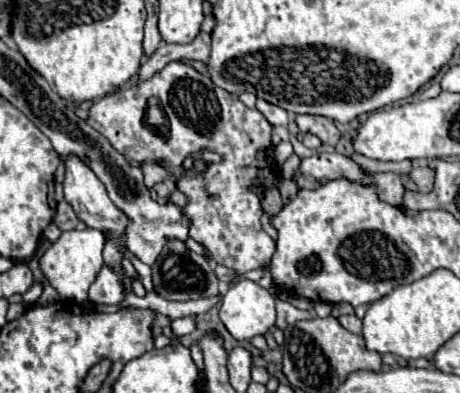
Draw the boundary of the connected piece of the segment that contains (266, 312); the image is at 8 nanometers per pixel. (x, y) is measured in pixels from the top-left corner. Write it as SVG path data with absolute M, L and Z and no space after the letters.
M240 280L224 294L219 318L236 340L252 340L274 326L274 296L252 280Z

